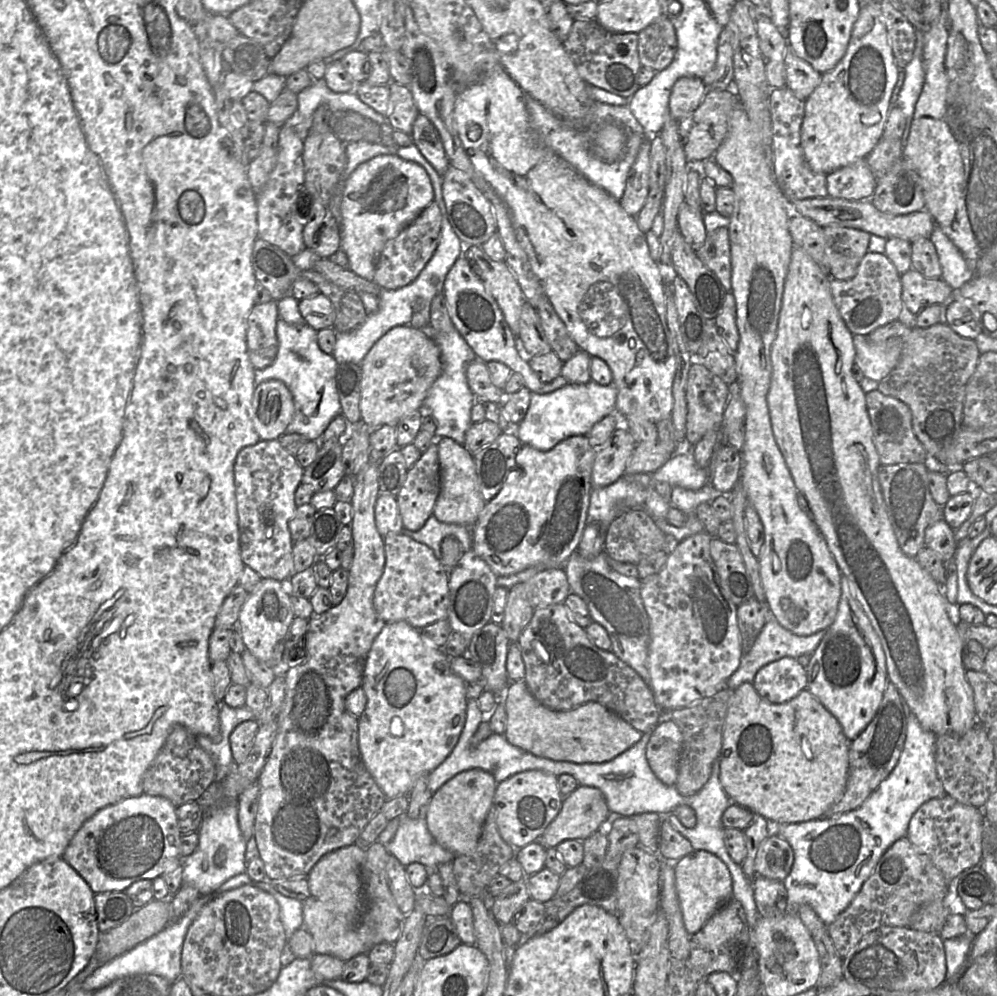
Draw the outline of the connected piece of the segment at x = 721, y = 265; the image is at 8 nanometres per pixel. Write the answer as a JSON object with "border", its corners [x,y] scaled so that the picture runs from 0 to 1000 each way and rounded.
{"border":[[[730,228],[710,233],[705,247],[698,256],[717,274],[727,291],[733,292],[733,247]]]}

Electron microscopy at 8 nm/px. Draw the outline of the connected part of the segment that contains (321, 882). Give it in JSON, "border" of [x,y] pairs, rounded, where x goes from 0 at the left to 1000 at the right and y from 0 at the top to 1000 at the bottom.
{"border":[[[353,847],[330,855],[321,861],[308,879],[310,899],[304,905],[305,931],[314,941],[317,958],[330,958],[347,966],[359,958],[368,958],[373,952],[365,948],[359,938],[359,921],[365,908],[362,871],[366,864],[366,853]]]}

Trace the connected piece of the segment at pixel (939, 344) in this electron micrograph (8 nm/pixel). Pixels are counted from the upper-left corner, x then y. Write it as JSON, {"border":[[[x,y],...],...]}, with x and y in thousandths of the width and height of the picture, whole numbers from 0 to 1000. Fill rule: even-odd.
{"border":[[[942,323],[931,329],[917,327],[903,339],[906,349],[902,363],[882,384],[880,392],[912,408],[919,439],[932,458],[939,459],[964,431],[969,389],[984,354],[978,340],[963,337],[950,324]]]}

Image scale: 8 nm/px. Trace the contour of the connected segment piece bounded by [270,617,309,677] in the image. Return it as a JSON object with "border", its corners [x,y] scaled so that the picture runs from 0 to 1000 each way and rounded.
{"border":[[[295,619],[288,637],[278,646],[271,666],[277,680],[286,679],[291,671],[305,665],[309,627],[310,622]]]}

